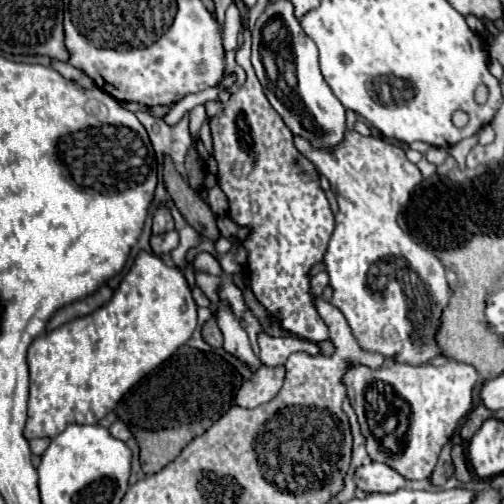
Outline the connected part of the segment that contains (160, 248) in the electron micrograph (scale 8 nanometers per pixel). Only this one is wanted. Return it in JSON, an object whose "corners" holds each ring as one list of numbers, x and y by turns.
{"corners":[[167,231,165,235,153,235,151,237,151,249,155,255,163,255,163,253,171,253,179,243,179,235,177,231]]}

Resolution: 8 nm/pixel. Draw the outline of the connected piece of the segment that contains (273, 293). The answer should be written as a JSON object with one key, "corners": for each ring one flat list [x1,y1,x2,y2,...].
{"corners":[[247,73,245,85,235,91,227,105,217,105,217,101,207,103,207,113,211,117,215,159,219,165,219,181,223,193,229,197,229,215,235,223,247,225,251,229,249,239,243,243,249,251,249,275,251,289,255,297,267,307,267,311,279,319,283,329,295,333,301,339,321,343,329,339,327,325,321,321,313,297,309,291,309,269,321,261,325,247,333,233,333,213,329,201,319,185,319,175,313,163,309,163,293,145,293,133,287,129,283,119,273,111,269,99,255,73]]}

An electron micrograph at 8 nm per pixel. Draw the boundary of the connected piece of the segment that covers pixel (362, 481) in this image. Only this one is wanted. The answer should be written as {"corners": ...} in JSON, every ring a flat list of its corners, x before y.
{"corners":[[371,461,363,465,361,469,357,469,355,481,357,481,357,487,367,493,393,493,401,487,407,487,409,483,393,467,389,467,387,463,377,463,377,461]]}

